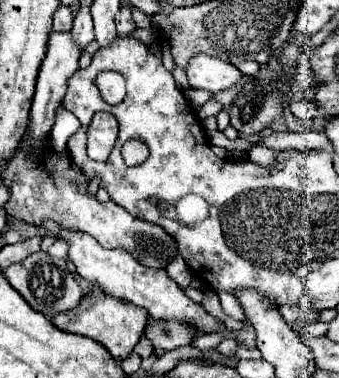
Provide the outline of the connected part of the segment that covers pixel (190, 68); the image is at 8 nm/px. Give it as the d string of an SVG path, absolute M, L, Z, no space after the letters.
M194 55L186 65L186 75L190 87L208 89L212 93L228 89L244 77L232 63L210 55Z

